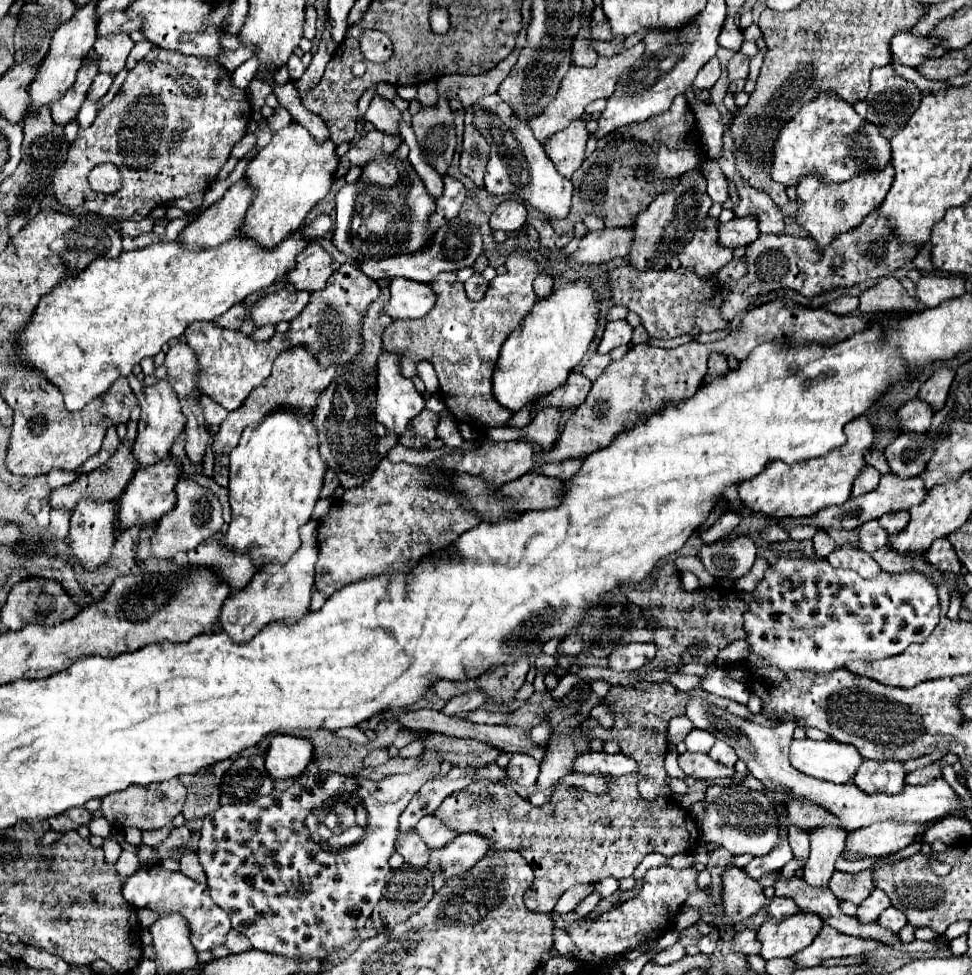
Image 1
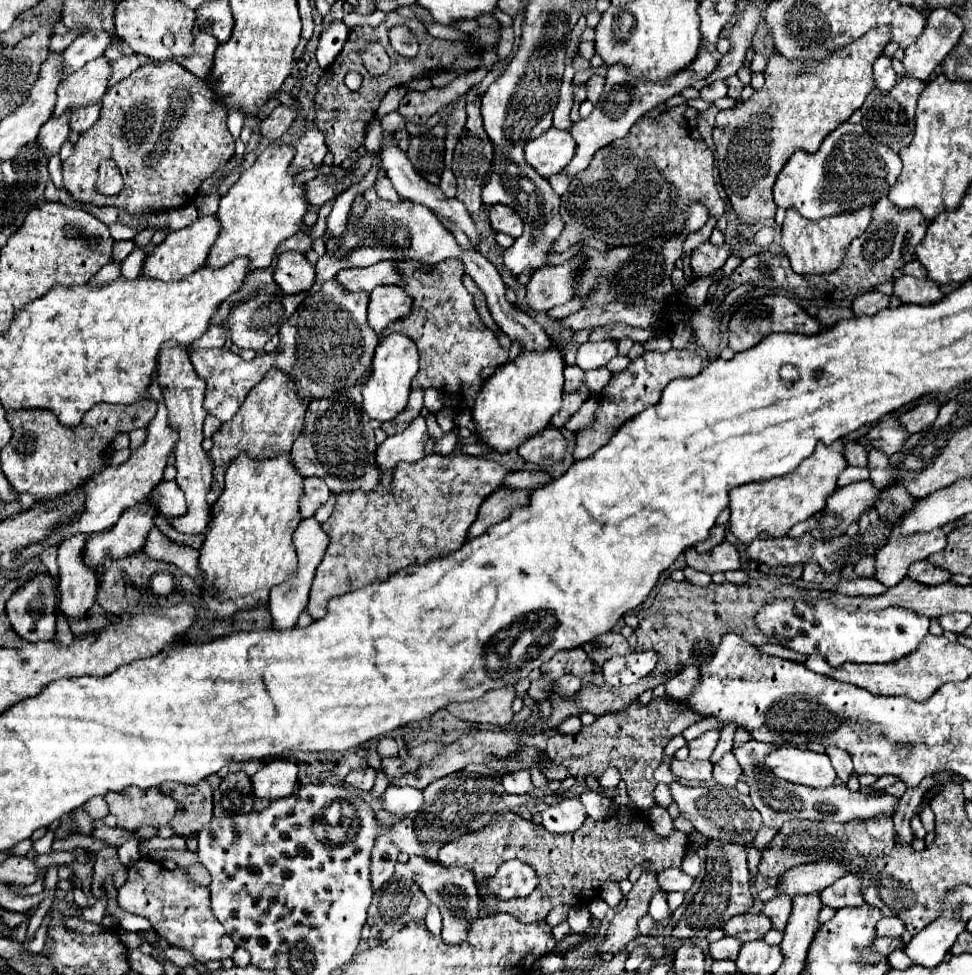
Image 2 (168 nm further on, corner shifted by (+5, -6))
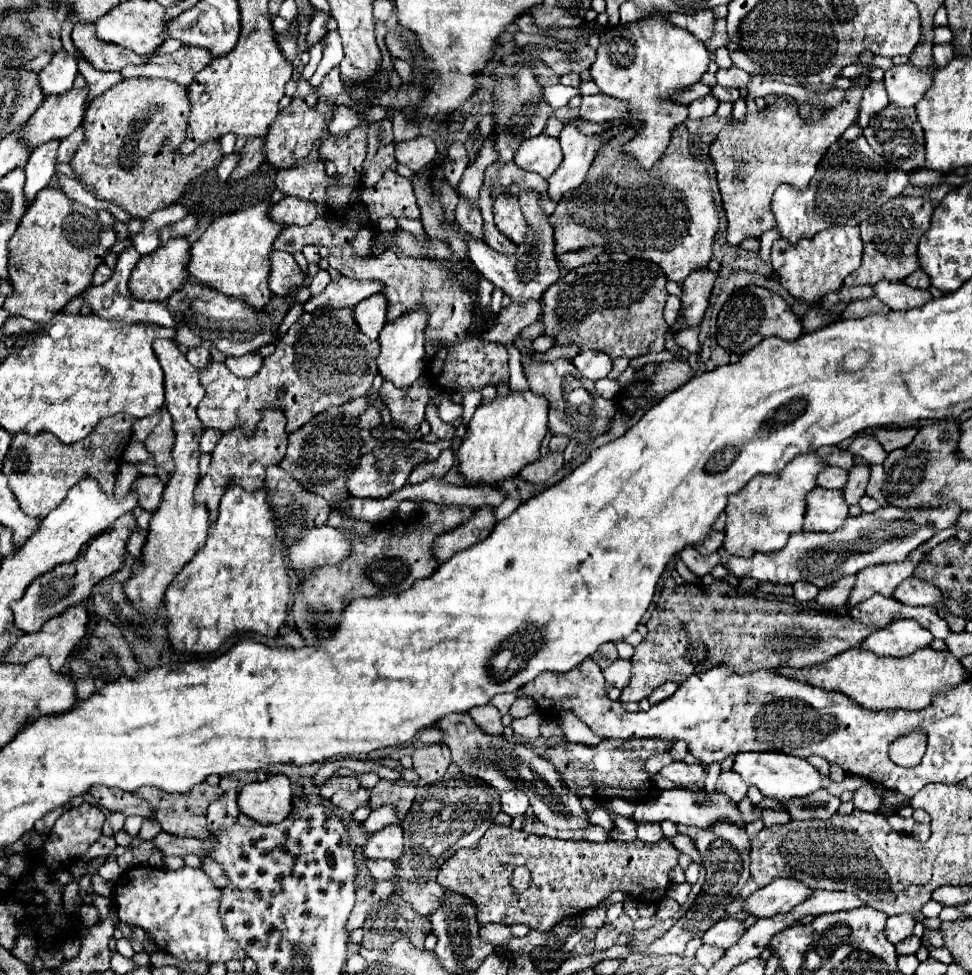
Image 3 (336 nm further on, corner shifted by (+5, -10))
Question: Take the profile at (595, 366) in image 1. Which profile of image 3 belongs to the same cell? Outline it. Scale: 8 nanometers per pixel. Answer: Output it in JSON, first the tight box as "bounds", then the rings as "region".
{"bounds":[595,378,621,398],"region":[[[609,378],[599,380],[595,386],[597,386],[597,394],[599,394],[601,398],[615,398],[615,396],[617,396],[617,392],[621,390],[621,386],[619,386],[617,382],[609,380]]]}

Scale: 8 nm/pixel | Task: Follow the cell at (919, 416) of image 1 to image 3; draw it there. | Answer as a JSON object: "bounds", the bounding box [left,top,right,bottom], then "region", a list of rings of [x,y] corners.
{"bounds":[849,436,887,464],"region":[[[857,436],[851,442],[849,452],[853,456],[865,458],[869,464],[883,464],[883,460],[887,458],[887,452],[881,448],[881,444],[873,436]]]}

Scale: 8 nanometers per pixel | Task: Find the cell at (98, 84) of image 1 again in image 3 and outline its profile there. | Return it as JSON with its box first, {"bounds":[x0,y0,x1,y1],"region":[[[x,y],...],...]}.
{"bounds":[57,128,85,164],"region":[[[77,128],[71,136],[67,136],[65,140],[61,140],[61,146],[59,146],[59,152],[57,152],[57,164],[61,164],[61,162],[69,164],[71,158],[73,158],[73,154],[75,154],[75,150],[83,142],[83,138],[85,138],[83,128]]]}

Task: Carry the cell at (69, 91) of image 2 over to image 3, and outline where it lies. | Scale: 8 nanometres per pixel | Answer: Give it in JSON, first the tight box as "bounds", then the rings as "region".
{"bounds":[23,88,87,150],"region":[[[71,88],[61,96],[45,98],[45,102],[31,116],[29,124],[23,128],[25,144],[29,144],[29,150],[35,150],[49,140],[63,140],[65,136],[73,134],[83,122],[85,98],[87,88]]]}

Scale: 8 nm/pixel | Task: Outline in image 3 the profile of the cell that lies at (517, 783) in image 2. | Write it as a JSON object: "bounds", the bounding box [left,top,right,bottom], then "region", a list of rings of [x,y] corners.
{"bounds":[501,790,529,818],"region":[[[509,790],[501,794],[501,812],[505,812],[507,816],[515,818],[515,816],[523,816],[529,808],[529,798],[525,796],[525,792],[521,790]]]}

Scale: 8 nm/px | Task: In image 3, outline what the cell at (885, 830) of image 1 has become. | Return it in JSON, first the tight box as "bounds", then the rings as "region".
{"bounds":[743,878,811,918],"region":[[[777,878],[769,886],[755,890],[743,900],[743,912],[755,918],[771,918],[781,912],[791,912],[801,900],[809,898],[811,888],[799,880]]]}

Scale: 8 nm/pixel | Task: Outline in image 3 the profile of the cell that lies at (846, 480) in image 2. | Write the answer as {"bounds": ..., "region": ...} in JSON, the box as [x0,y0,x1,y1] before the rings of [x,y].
{"bounds":[817,466,847,488],"region":[[[827,466],[817,476],[817,486],[821,488],[843,488],[847,482],[847,470],[837,466]]]}

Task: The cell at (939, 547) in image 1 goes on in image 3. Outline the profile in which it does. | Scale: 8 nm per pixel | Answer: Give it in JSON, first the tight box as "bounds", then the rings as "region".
{"bounds":[893,576,941,606],"region":[[[915,576],[903,580],[895,592],[893,592],[893,598],[901,604],[909,604],[909,606],[941,606],[941,592],[931,586],[929,582],[923,582]]]}

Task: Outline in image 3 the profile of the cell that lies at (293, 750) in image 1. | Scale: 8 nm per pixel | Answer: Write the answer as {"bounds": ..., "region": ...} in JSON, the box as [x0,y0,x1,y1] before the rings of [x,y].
{"bounds":[239,776,291,824],"region":[[[269,776],[267,780],[263,782],[251,782],[251,784],[245,784],[239,792],[239,812],[245,814],[247,818],[255,820],[255,822],[261,822],[261,824],[275,824],[275,822],[281,822],[285,820],[285,816],[291,814],[291,782],[287,776]]]}

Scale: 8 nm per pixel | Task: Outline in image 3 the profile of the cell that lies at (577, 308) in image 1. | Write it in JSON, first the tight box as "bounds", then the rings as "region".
{"bounds":[457,392,547,486],"region":[[[511,392],[507,396],[497,396],[493,402],[489,404],[481,404],[473,418],[467,424],[467,432],[463,436],[463,442],[457,450],[457,458],[459,458],[459,474],[473,484],[487,484],[487,486],[495,486],[499,482],[503,482],[505,478],[517,476],[521,472],[521,468],[525,468],[525,464],[531,464],[533,460],[539,460],[539,448],[541,448],[541,440],[547,434],[547,400],[535,396],[533,392]]]}

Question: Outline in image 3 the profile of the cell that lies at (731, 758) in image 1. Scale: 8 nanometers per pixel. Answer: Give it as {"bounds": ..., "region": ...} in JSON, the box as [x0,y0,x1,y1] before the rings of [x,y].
{"bounds":[717,770,749,802],"region":[[[727,770],[727,772],[719,774],[717,790],[723,792],[723,794],[727,794],[733,802],[741,802],[747,796],[747,788],[749,786],[741,780],[741,776],[737,776],[737,772]]]}

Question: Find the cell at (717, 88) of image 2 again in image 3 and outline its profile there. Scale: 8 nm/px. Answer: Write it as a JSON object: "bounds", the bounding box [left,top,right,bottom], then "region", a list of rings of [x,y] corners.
{"bounds":[689,94,719,120],"region":[[[709,94],[701,100],[695,100],[689,104],[689,120],[701,120],[701,118],[707,118],[711,114],[715,114],[719,102]]]}

